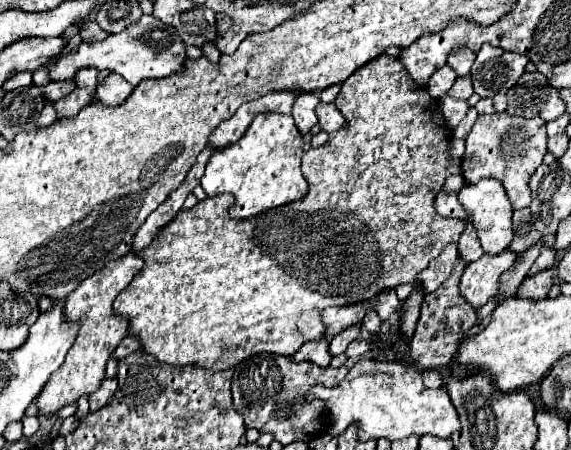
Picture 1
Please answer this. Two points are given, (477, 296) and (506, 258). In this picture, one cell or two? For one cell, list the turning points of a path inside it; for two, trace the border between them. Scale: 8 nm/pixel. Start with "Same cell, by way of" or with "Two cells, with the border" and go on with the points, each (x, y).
Same cell, by way of (490, 278)

